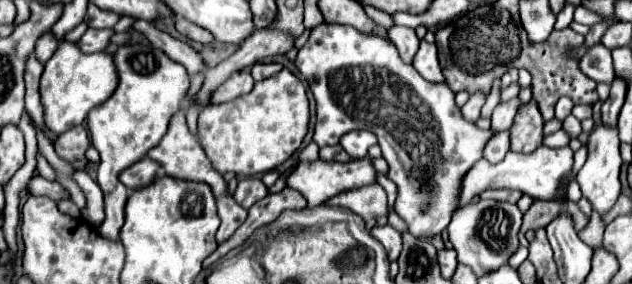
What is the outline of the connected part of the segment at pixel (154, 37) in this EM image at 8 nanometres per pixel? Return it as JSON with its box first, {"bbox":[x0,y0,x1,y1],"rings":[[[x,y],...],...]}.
{"bbox":[132,21,206,75],"rings":[[[136,21],[136,23],[132,25],[132,29],[144,33],[154,47],[162,49],[164,53],[168,53],[168,57],[172,57],[174,61],[178,61],[180,65],[184,65],[190,75],[196,75],[196,73],[204,71],[204,67],[206,67],[204,59],[202,59],[200,53],[194,51],[190,45],[186,45],[186,43],[182,43],[182,41],[170,37],[168,33],[158,31],[152,23],[146,23],[146,21]]]}

